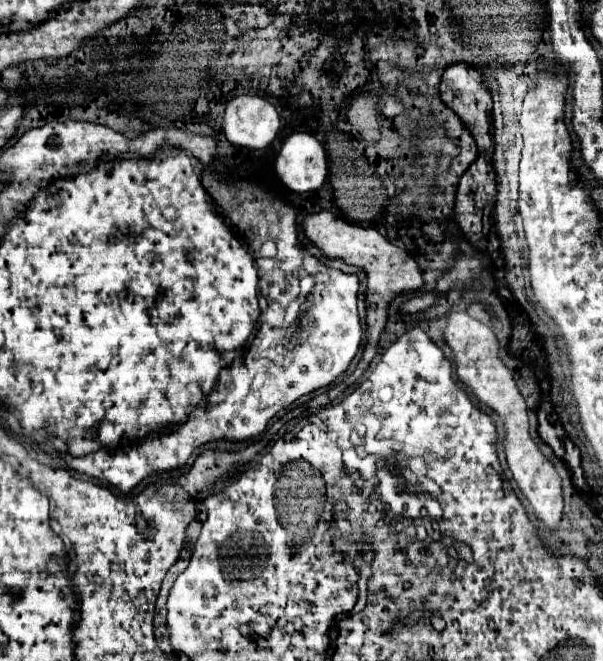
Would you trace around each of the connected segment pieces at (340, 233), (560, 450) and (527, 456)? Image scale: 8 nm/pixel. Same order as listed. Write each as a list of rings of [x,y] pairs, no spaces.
[[[319,212],[313,216],[307,216],[303,222],[307,238],[321,248],[329,258],[341,258],[347,264],[363,266],[367,272],[367,304],[375,306],[377,310],[385,310],[389,306],[391,296],[399,296],[407,288],[423,288],[423,278],[417,262],[401,248],[387,242],[377,230],[373,228],[361,228],[355,224],[349,224],[341,218],[335,218],[331,212]]]
[[[544,410],[538,411],[538,433],[541,439],[549,445],[556,456],[563,458],[565,447],[561,439],[557,436],[554,424],[547,420],[547,413]]]
[[[449,310],[447,312],[447,326],[445,326],[445,342],[455,354],[455,368],[457,368],[457,378],[475,394],[475,398],[483,404],[489,406],[493,412],[497,412],[505,424],[505,454],[507,454],[507,464],[509,470],[533,506],[533,512],[537,520],[541,520],[547,530],[557,532],[557,526],[561,522],[561,512],[563,512],[563,494],[561,494],[561,478],[555,472],[553,464],[539,452],[537,444],[529,436],[529,422],[527,422],[527,410],[525,410],[525,400],[517,390],[517,384],[507,370],[507,366],[499,360],[497,356],[497,338],[491,332],[489,326],[481,324],[479,320],[471,318],[467,312],[459,310]]]

